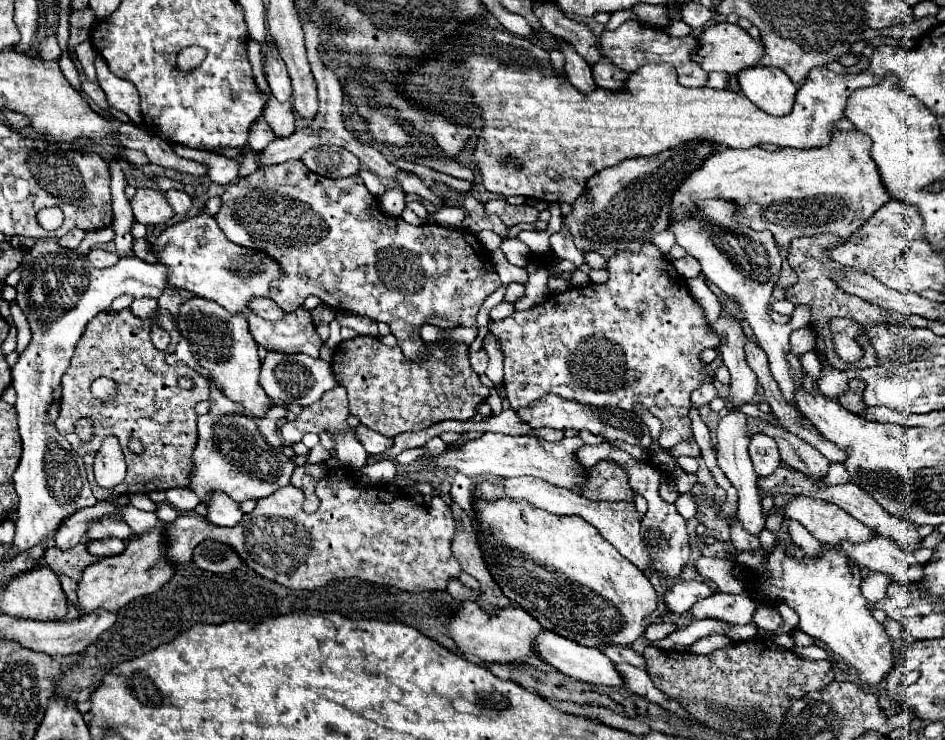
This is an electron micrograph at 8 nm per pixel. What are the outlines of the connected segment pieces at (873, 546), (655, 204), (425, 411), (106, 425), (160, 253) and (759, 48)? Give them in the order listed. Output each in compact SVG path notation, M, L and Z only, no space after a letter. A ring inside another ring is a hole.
M880 534L862 544L842 542L838 550L860 566L888 576L896 584L918 584L924 578L924 570L916 558Z
M696 140L694 144L670 148L658 156L628 158L618 166L604 168L588 180L588 190L594 194L594 202L588 204L586 198L580 196L574 202L572 214L564 216L562 222L570 228L576 246L584 252L592 250L604 258L614 256L618 250L638 252L644 242L652 242L660 230L668 228L670 200L678 184L682 184L692 170L698 170L700 164L718 148L718 144Z
M356 336L338 344L332 370L348 390L350 414L364 426L394 438L404 432L418 432L446 418L466 418L466 394L460 386L476 386L476 372L468 362L468 344L440 338L432 342L430 352L422 360L406 360L398 346L388 348L378 338ZM444 344L450 344L450 354L444 352Z
M124 308L120 312L100 312L90 320L86 326L70 368L66 370L62 378L62 400L60 400L60 416L54 422L58 432L72 444L72 448L84 458L86 472L92 472L92 462L96 456L96 450L100 448L102 440L108 434L114 434L120 440L124 460L128 466L124 484L128 488L102 488L94 480L90 482L94 496L98 500L106 500L110 494L134 494L134 492L154 492L154 490L170 490L178 486L186 486L186 480L190 480L190 460L192 460L192 448L198 442L196 434L196 402L208 400L208 382L202 380L200 374L186 368L182 362L168 364L166 356L174 354L176 344L180 342L180 332L174 324L174 318L170 310L162 308L158 312L158 326L168 330L172 336L170 346L162 352L156 350L150 342L150 330L152 326L146 324L146 320L138 320L134 316L132 308ZM186 376L194 380L194 386L190 390L184 390L178 386L178 378ZM100 378L112 378L118 384L118 394L112 400L98 400L90 392L90 384ZM88 416L94 422L94 438L92 442L82 442L74 434L74 424L78 418ZM130 438L142 440L146 446L144 454L132 454L128 452L126 444Z
M206 214L192 216L164 230L152 244L152 252L160 264L170 268L170 284L174 284L174 288L210 298L230 314L248 314L248 300L252 296L268 296L270 282L280 276L280 266L276 260L262 252L232 244L218 228L216 220ZM202 236L208 240L204 246L198 244L198 238Z
M712 24L698 36L698 48L692 52L692 60L698 62L706 72L726 72L738 74L742 68L752 68L760 62L764 46L760 40L754 40L746 30L734 24Z

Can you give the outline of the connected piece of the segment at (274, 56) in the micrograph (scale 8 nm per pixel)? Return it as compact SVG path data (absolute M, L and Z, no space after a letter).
M274 48L264 50L264 72L266 72L266 80L268 80L274 96L280 102L290 100L292 82L290 82L290 76L288 76L284 60L278 56L278 52L274 52Z

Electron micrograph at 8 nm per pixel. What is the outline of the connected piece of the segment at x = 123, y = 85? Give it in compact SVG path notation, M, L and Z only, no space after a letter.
M96 56L96 78L98 78L98 84L100 88L104 90L106 94L106 100L112 108L124 112L130 122L134 122L134 126L142 126L142 116L140 116L140 96L138 96L138 90L134 88L134 84L130 84L128 80L122 80L122 78L116 78L108 66L104 64L102 56Z

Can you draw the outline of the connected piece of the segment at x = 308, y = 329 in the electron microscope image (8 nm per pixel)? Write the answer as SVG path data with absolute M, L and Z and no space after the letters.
M298 308L296 312L286 314L278 322L258 318L256 314L248 316L250 334L258 346L270 352L282 354L308 354L318 358L320 346L324 344L316 332L308 308Z

